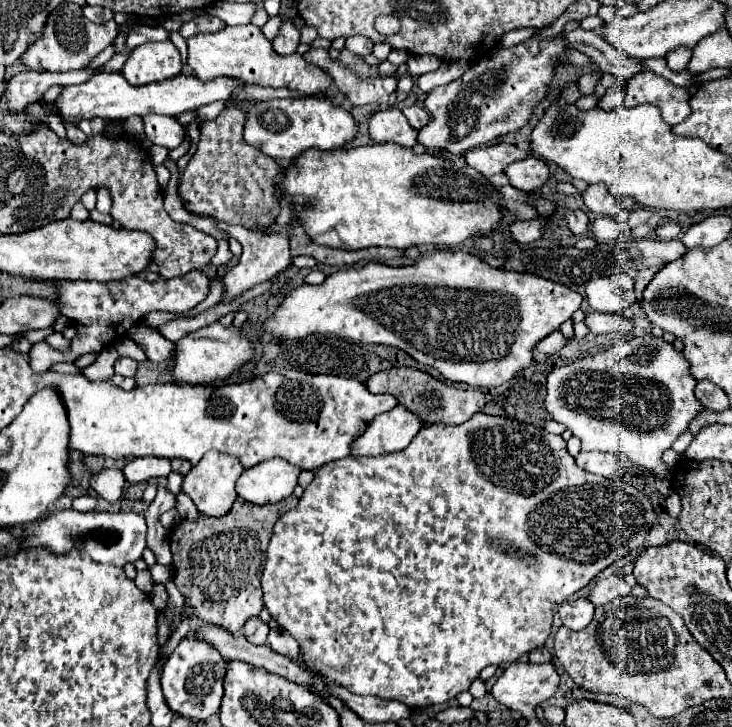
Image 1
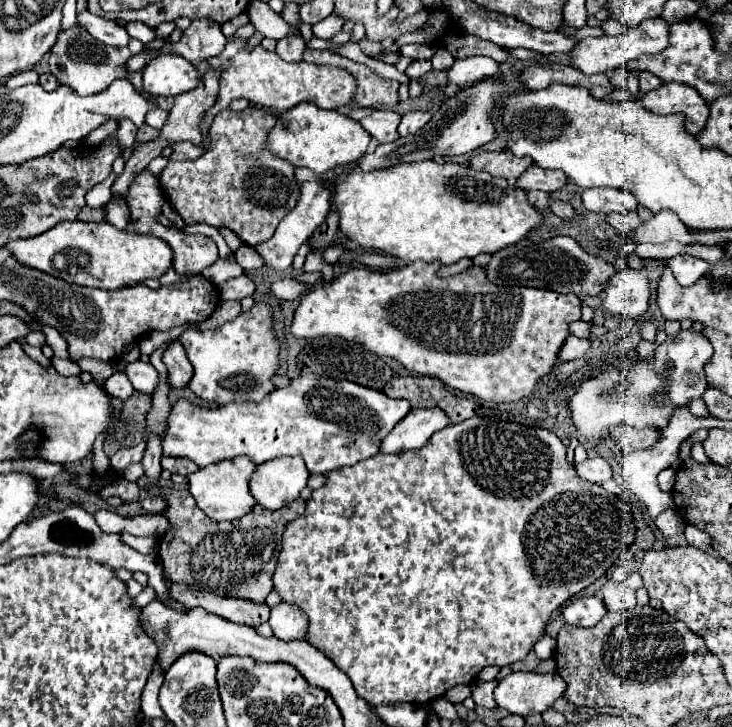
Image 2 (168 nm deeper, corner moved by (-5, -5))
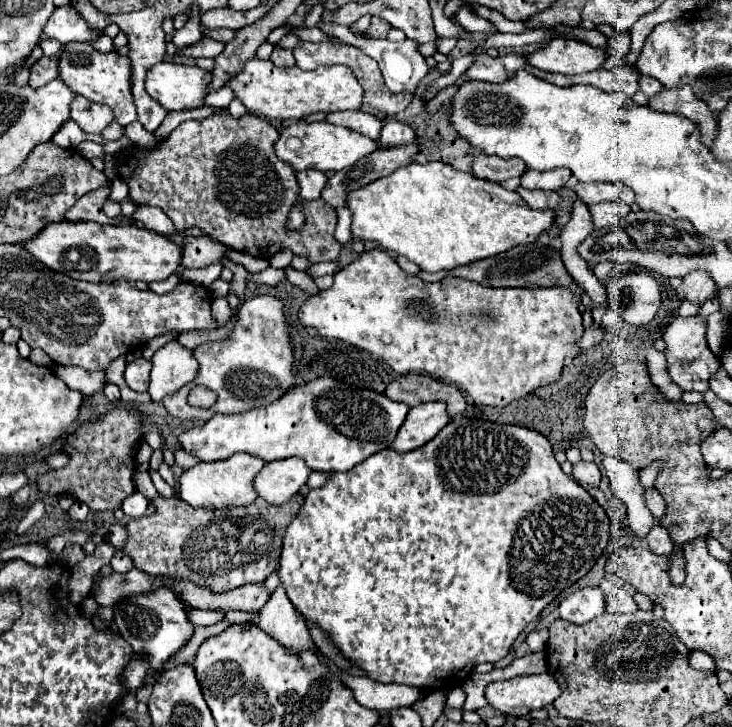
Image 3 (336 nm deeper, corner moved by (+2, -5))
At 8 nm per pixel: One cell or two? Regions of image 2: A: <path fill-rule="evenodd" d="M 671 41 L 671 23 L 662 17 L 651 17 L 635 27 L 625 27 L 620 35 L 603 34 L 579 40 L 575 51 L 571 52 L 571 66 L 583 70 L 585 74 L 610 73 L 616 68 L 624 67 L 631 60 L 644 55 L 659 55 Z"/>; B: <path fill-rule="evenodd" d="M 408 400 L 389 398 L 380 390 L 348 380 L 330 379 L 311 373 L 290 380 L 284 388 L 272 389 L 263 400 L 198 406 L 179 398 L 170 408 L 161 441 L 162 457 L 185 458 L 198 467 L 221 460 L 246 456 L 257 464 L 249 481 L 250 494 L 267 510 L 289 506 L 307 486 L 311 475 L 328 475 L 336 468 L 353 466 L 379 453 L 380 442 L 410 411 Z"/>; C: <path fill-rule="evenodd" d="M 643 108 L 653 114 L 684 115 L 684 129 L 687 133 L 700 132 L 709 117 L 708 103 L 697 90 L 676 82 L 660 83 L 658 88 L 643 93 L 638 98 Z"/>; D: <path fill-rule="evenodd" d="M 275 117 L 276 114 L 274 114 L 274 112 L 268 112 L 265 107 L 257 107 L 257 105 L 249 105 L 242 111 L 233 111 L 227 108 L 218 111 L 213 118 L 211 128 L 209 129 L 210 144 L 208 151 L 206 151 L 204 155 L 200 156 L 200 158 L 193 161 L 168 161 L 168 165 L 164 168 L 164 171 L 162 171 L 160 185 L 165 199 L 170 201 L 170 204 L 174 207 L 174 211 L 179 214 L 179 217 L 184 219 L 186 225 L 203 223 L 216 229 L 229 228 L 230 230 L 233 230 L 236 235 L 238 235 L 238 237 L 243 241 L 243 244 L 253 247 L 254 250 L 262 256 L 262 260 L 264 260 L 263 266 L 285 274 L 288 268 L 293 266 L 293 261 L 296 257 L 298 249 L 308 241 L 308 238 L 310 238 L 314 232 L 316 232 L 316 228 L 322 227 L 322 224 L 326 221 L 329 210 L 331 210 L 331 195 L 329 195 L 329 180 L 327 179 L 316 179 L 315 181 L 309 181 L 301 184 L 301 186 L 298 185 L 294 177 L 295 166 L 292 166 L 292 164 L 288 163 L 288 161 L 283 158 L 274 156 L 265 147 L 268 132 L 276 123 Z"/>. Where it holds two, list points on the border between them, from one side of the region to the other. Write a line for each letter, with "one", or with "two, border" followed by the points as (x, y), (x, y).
A: one
B: two, border (257, 465), (274, 457), (298, 455), (303, 460), (304, 466), (310, 475)
C: one
D: two, border (300, 186), (299, 196), (295, 204), (279, 220), (271, 236), (253, 247)

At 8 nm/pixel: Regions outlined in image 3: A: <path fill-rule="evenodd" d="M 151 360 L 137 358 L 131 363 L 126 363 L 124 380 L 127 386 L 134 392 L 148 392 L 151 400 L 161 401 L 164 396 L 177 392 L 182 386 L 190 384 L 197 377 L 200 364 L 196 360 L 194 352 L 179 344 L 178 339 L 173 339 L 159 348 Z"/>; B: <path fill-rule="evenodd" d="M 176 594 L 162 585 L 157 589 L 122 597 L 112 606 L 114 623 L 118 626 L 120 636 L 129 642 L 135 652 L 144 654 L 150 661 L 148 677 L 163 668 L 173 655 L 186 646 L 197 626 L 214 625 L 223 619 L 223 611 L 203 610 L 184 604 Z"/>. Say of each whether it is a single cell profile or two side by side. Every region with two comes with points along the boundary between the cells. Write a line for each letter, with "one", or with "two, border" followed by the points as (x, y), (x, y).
A: two, border (151, 360), (149, 376), (147, 391)
B: two, border (184, 604), (183, 608), (186, 619), (196, 626)

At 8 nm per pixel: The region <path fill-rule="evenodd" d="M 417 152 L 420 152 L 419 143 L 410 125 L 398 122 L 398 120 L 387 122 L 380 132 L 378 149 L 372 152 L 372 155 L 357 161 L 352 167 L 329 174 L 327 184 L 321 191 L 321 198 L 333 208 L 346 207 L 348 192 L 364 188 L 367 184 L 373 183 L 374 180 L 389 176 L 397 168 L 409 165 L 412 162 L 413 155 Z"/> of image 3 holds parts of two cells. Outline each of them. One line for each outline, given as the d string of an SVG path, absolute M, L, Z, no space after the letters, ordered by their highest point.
M393 120L382 127L378 138L378 149L384 150L397 146L406 146L416 140L415 132L410 125Z
M418 140L406 146L376 149L352 167L329 174L321 198L333 208L346 207L348 192L364 188L374 180L389 176L397 168L409 165L417 152L420 152Z

